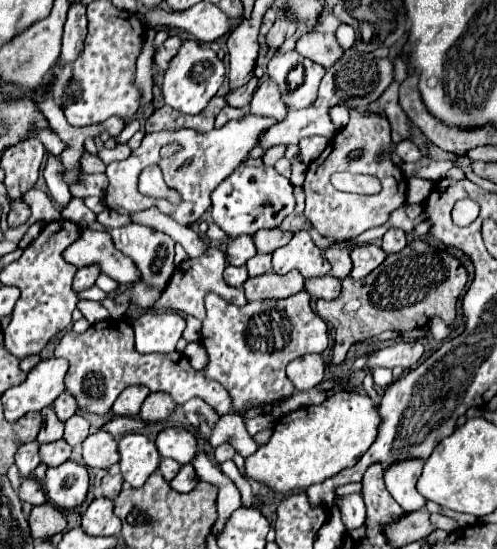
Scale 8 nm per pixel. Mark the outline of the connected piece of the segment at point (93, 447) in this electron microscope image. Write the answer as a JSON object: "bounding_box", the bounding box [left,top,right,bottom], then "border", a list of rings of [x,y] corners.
{"bounding_box":[82,431,120,469],"border":[[[96,431],[88,435],[88,439],[82,443],[82,457],[88,467],[100,467],[100,469],[108,469],[120,459],[116,441],[106,431]]]}

